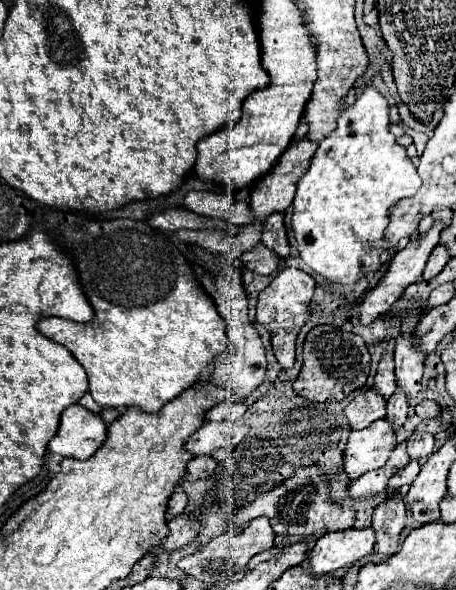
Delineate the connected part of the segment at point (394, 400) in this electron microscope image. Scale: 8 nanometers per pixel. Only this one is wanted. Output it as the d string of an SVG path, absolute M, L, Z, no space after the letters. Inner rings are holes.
M395 390L395 394L387 400L387 420L393 422L393 428L401 428L403 422L407 420L407 412L409 412L409 404L407 398L403 396L403 390Z

